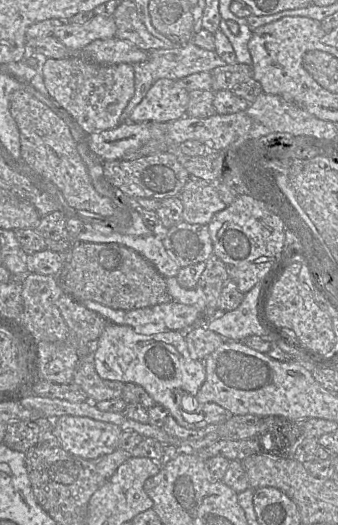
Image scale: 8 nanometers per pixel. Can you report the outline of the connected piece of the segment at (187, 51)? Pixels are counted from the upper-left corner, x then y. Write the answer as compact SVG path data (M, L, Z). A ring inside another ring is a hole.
M192 41L181 48L149 50L148 59L144 62L133 64L135 72L135 93L121 116L121 122L129 121L134 108L142 101L151 86L161 78L182 79L194 73L210 72L216 67L226 63L214 51L202 49Z

